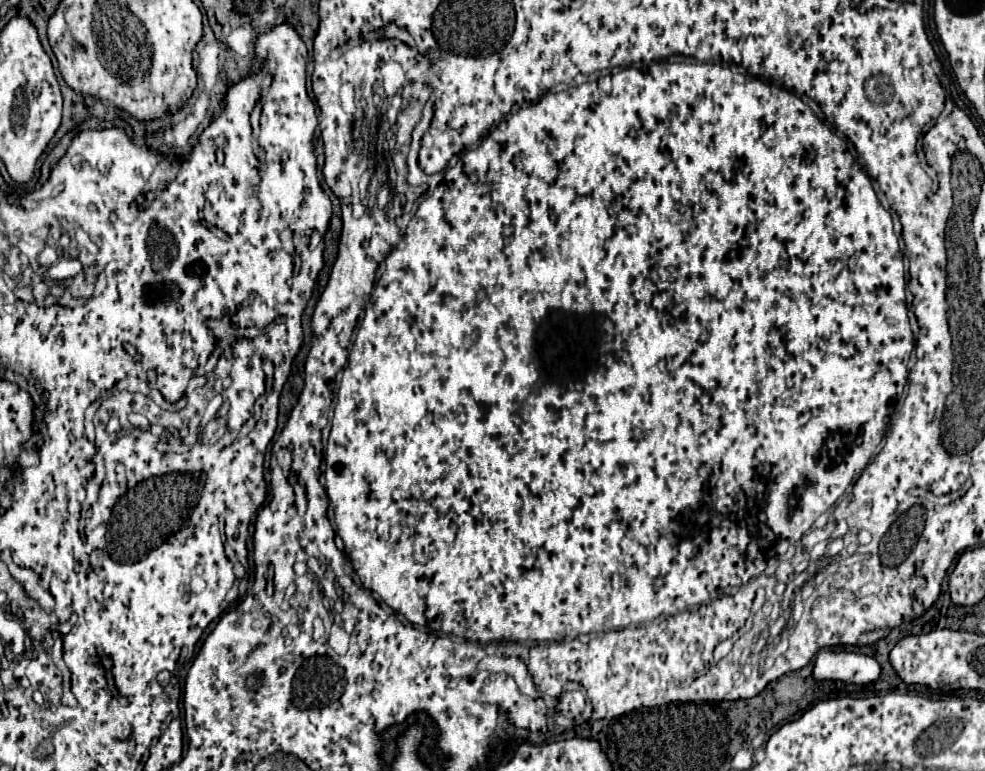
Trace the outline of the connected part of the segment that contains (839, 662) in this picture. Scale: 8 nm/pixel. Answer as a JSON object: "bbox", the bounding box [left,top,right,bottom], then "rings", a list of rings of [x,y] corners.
{"bbox":[813,650,881,684],"rings":[[[821,650],[813,666],[813,678],[819,682],[839,680],[851,684],[869,684],[875,682],[879,674],[881,668],[875,658],[847,650]]]}

